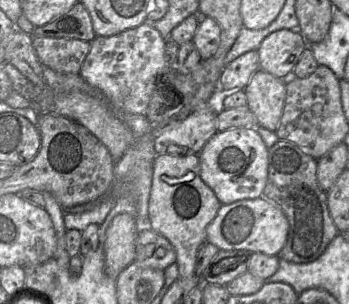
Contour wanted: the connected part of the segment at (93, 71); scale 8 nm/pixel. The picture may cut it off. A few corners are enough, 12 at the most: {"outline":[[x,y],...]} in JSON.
{"outline":[[148,22],[96,36],[79,75],[114,111],[146,116],[165,72]]}

